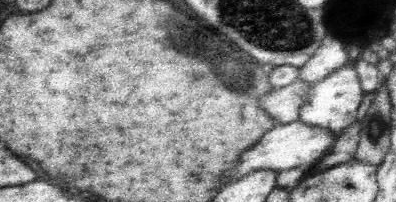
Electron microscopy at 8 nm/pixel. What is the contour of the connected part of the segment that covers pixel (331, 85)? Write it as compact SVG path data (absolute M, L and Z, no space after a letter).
M346 62L327 78L311 85L305 102L300 108L299 120L311 127L341 133L353 121L357 120L357 109L363 100L361 80L354 62Z

